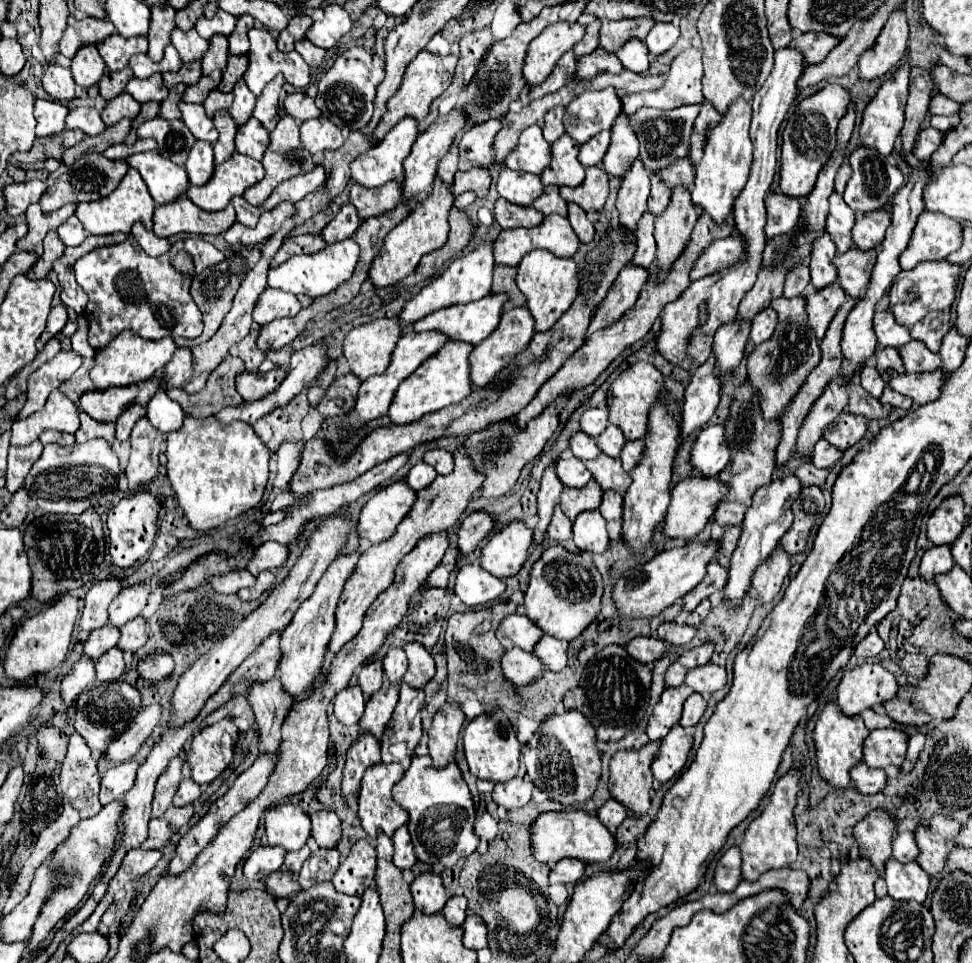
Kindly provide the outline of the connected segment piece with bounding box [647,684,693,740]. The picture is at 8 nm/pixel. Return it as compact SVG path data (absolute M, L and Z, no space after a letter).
M681 684L679 688L665 688L659 704L653 710L653 716L649 718L647 726L649 740L663 740L667 736L667 732L679 722L681 706L691 694L693 690L687 684Z

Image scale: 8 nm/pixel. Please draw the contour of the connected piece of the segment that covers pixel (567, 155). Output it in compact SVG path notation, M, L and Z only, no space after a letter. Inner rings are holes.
M563 134L563 140L557 140L551 146L553 160L549 168L541 174L543 186L555 184L555 186L577 186L585 180L585 168L579 164L579 144L571 140L567 134Z

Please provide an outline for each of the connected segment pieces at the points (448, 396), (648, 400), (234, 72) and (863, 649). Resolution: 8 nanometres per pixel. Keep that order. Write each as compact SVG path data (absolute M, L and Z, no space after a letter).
M447 342L435 356L431 356L425 364L421 364L395 392L395 398L389 408L389 418L393 424L409 424L419 420L423 414L437 412L449 404L457 404L459 400L467 398L473 390L471 384L471 354L473 344L463 342Z
M637 362L629 370L625 370L609 388L609 422L619 426L627 440L643 440L647 436L647 422L651 406L661 398L665 390L663 374L647 362Z
M229 56L227 68L223 72L223 80L217 88L221 92L231 92L233 86L243 78L245 70L247 70L247 56Z
M873 628L873 630L869 632L869 636L867 636L861 644L857 644L855 654L857 654L859 658L873 658L873 656L877 656L883 648L885 648L885 646L883 646L883 640L879 638L877 630Z

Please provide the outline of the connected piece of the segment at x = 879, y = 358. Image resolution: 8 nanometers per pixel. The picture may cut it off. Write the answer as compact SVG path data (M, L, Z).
M877 348L875 362L877 362L877 372L881 374L881 378L885 382L889 380L889 372L891 370L897 370L899 374L905 372L903 360L901 360L901 356L899 356L899 352L895 348Z

